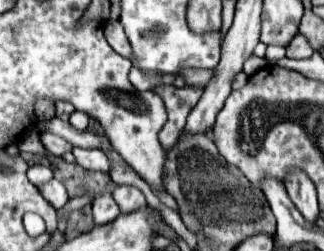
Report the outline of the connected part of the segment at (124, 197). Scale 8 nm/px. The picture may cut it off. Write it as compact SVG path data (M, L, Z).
M118 185L112 195L122 213L134 213L136 209L142 209L146 205L144 195L132 185Z

